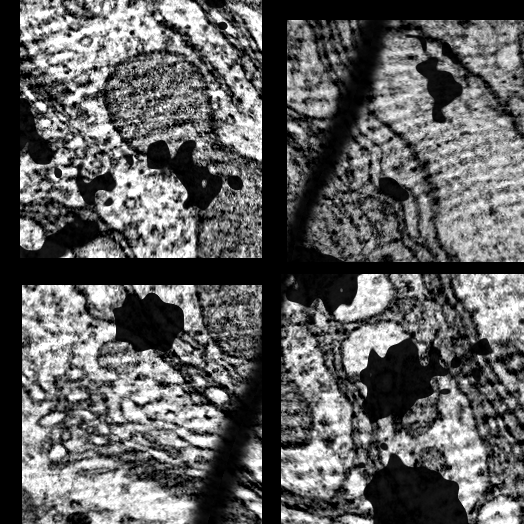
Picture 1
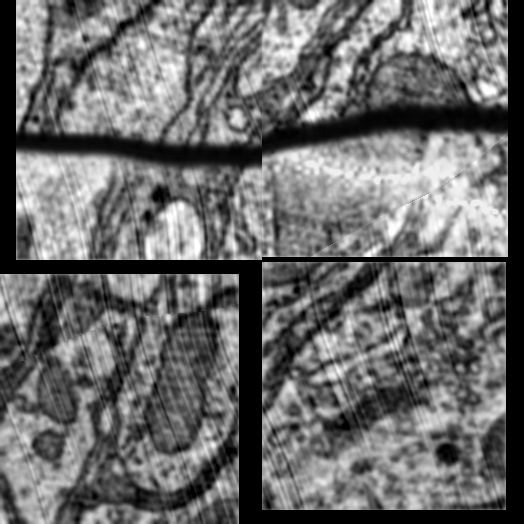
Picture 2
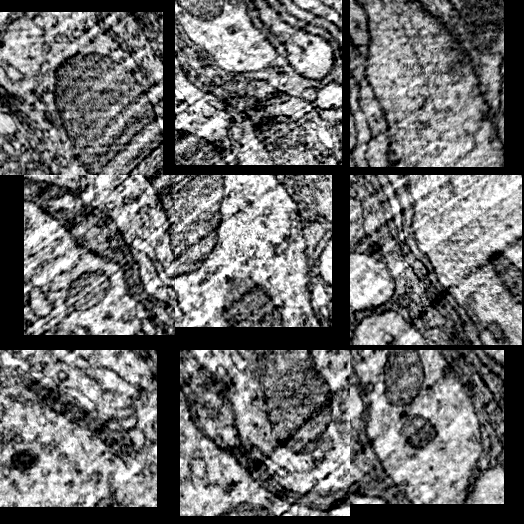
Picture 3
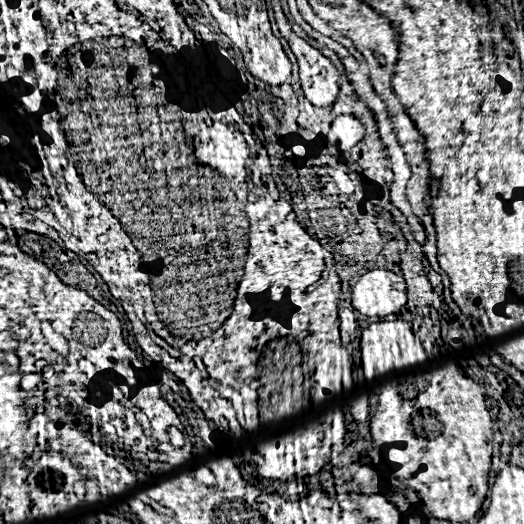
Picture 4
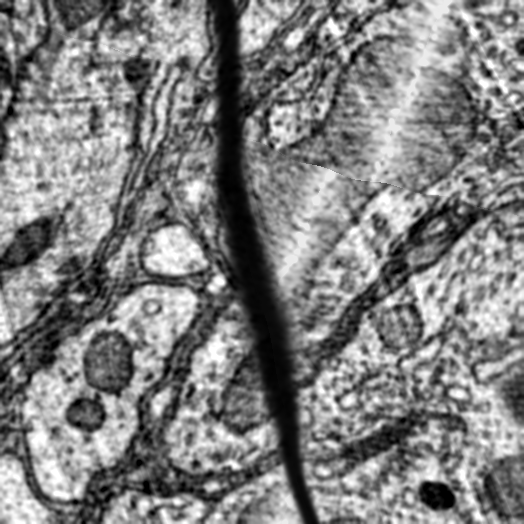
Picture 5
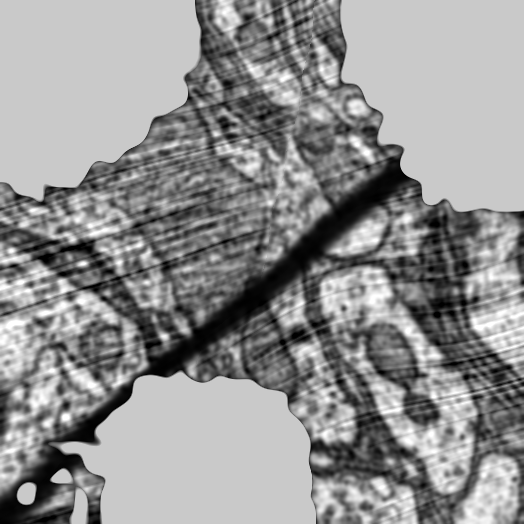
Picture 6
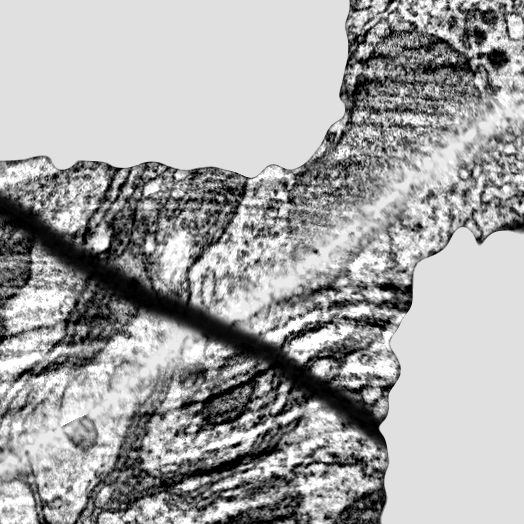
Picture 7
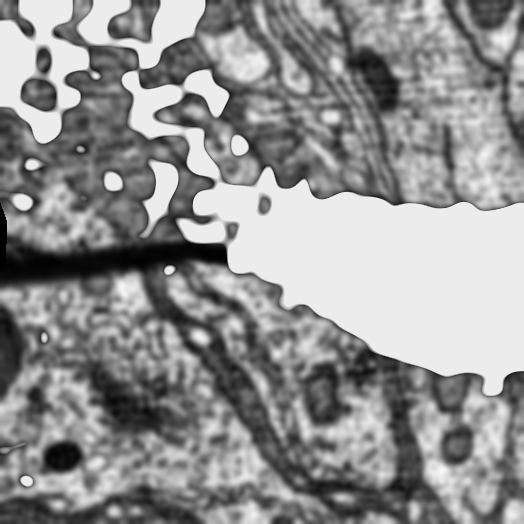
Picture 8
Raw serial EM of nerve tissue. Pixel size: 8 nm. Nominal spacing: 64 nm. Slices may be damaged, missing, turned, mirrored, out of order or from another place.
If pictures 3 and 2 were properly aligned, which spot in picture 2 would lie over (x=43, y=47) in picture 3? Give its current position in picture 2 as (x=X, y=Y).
(x=471, y=57)

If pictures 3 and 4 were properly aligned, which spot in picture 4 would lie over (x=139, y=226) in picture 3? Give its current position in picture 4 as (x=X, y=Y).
(x=122, y=281)

